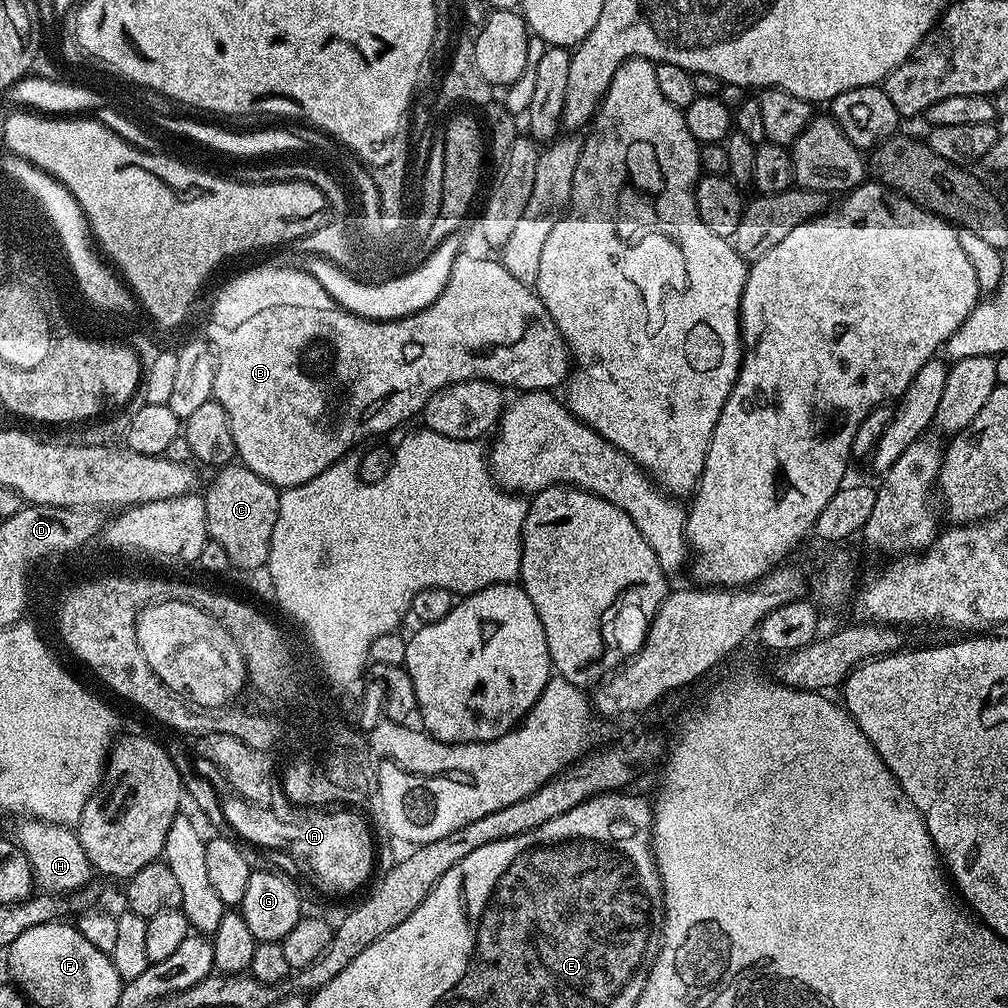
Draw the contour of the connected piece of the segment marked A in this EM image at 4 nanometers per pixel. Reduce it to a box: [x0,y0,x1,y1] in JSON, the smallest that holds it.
[221,794,374,896]

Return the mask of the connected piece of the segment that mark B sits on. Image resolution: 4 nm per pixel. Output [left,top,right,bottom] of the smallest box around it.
[213,254,570,490]

